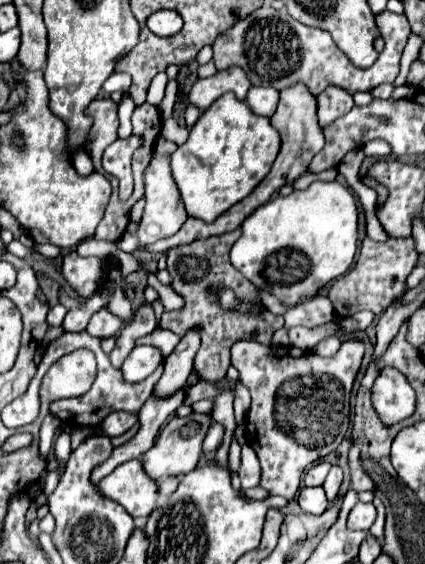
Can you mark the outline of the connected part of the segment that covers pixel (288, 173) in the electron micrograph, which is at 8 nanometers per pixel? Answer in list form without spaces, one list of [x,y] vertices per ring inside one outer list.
[[[297,84],[297,86],[293,86],[293,88],[285,88],[285,92],[281,92],[281,100],[279,100],[279,106],[277,106],[277,112],[273,114],[273,118],[271,118],[271,124],[273,124],[273,128],[279,132],[279,136],[281,136],[281,150],[279,150],[279,154],[277,154],[277,160],[273,162],[273,166],[271,166],[271,172],[261,180],[261,184],[245,198],[245,200],[241,200],[239,204],[235,204],[233,208],[229,208],[229,212],[225,212],[225,214],[221,214],[213,224],[201,224],[201,220],[193,220],[193,218],[187,218],[187,224],[185,224],[185,228],[181,228],[177,234],[173,234],[173,236],[169,236],[169,238],[163,238],[163,240],[159,240],[157,244],[151,244],[149,248],[145,248],[145,250],[149,250],[149,252],[167,252],[167,250],[171,250],[171,248],[175,248],[175,246],[183,246],[183,244],[191,244],[193,240],[197,240],[197,238],[209,238],[209,236],[219,236],[219,234],[225,234],[225,232],[233,232],[235,228],[239,228],[241,224],[243,224],[243,220],[251,214],[251,212],[255,212],[261,204],[265,204],[281,186],[285,186],[285,184],[293,184],[303,172],[307,172],[307,164],[309,164],[309,160],[323,148],[323,144],[325,144],[325,138],[323,138],[323,132],[321,132],[321,128],[319,128],[319,122],[317,122],[317,100],[315,100],[315,96],[303,86],[303,84]]]

